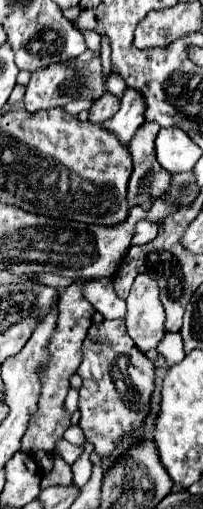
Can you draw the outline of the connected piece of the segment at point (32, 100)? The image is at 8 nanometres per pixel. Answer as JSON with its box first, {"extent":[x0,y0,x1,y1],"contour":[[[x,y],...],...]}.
{"extent":[25,50,105,112],"contour":[[[87,50],[85,54],[71,58],[69,62],[53,62],[45,68],[39,68],[33,72],[27,92],[25,92],[25,108],[35,112],[41,108],[53,108],[53,106],[65,106],[67,102],[73,100],[97,100],[105,92],[105,78],[103,78],[103,68],[101,68],[101,58],[97,52]]]}

